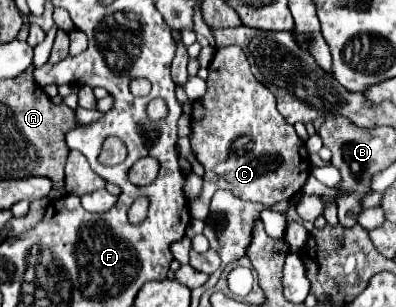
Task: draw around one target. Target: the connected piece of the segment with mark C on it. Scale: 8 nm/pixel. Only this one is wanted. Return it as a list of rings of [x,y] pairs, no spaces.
[[[237,47],[217,49],[207,77],[207,93],[205,99],[197,99],[193,103],[193,121],[191,121],[191,147],[195,151],[197,161],[205,169],[203,189],[195,201],[191,201],[191,215],[197,219],[207,217],[207,205],[217,189],[227,189],[243,201],[263,203],[265,207],[291,199],[299,193],[311,173],[311,161],[305,149],[305,143],[297,137],[295,129],[281,117],[275,107],[275,97],[261,85],[249,67],[245,53]]]

